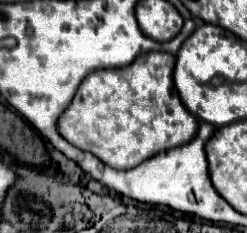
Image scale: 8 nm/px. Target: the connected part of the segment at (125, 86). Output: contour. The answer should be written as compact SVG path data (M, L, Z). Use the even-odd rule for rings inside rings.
M150 51L126 67L92 71L58 119L60 135L114 169L132 169L152 155L184 145L196 135L198 119L186 111L172 83L174 55Z

